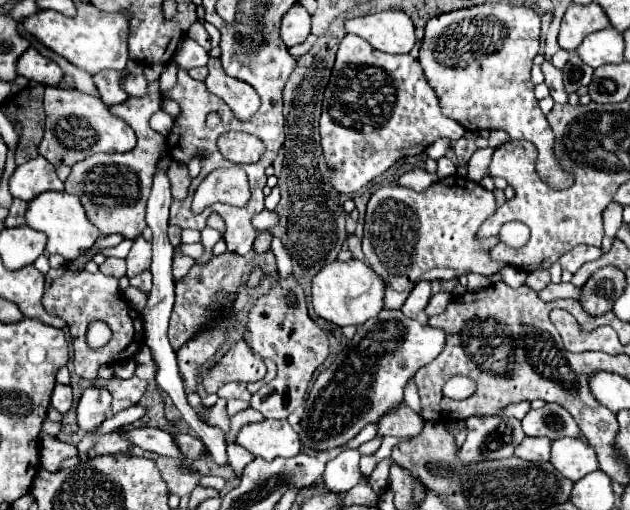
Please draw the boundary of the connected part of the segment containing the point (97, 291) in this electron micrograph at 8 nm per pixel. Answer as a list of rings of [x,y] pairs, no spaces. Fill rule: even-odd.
[[[65,267],[49,269],[49,273],[45,275],[43,307],[47,313],[61,317],[67,323],[71,339],[73,339],[73,351],[75,351],[75,373],[85,379],[95,379],[97,369],[101,365],[113,365],[117,361],[131,359],[143,345],[141,313],[135,311],[123,295],[119,299],[119,285],[115,277],[105,277],[99,271],[97,273],[87,273],[87,271],[71,273]],[[93,319],[105,321],[113,331],[111,341],[97,351],[91,351],[85,343],[85,331]]]

